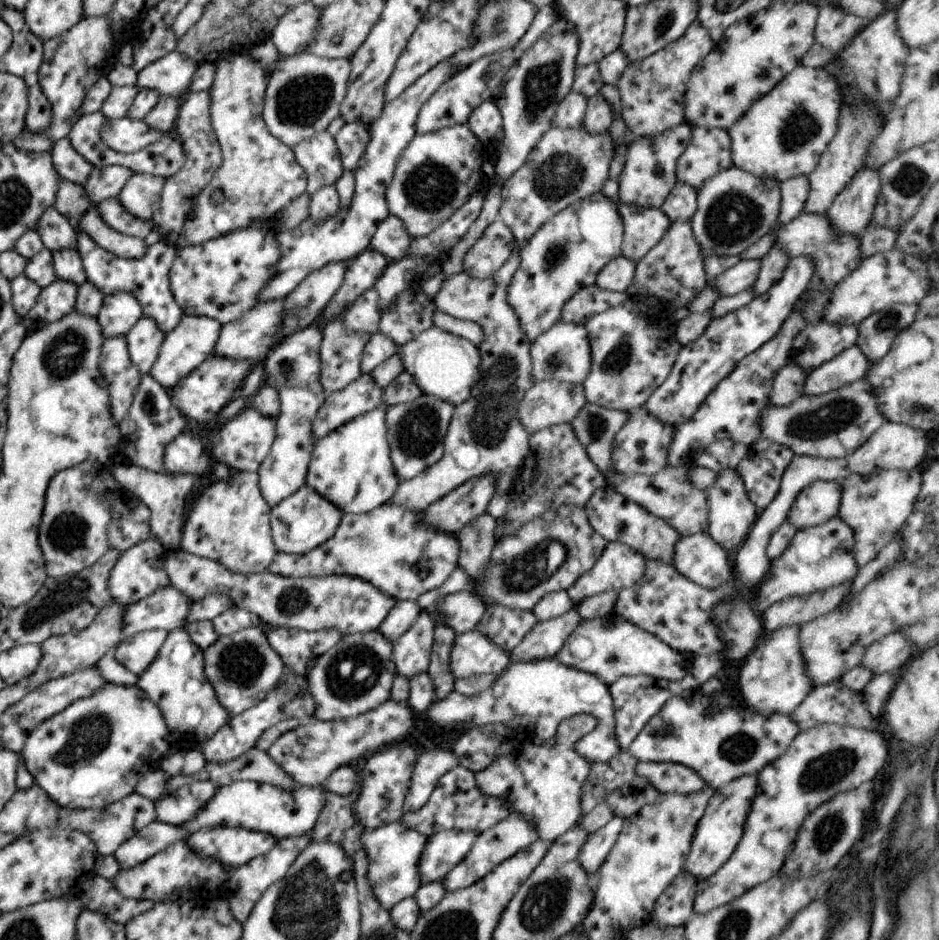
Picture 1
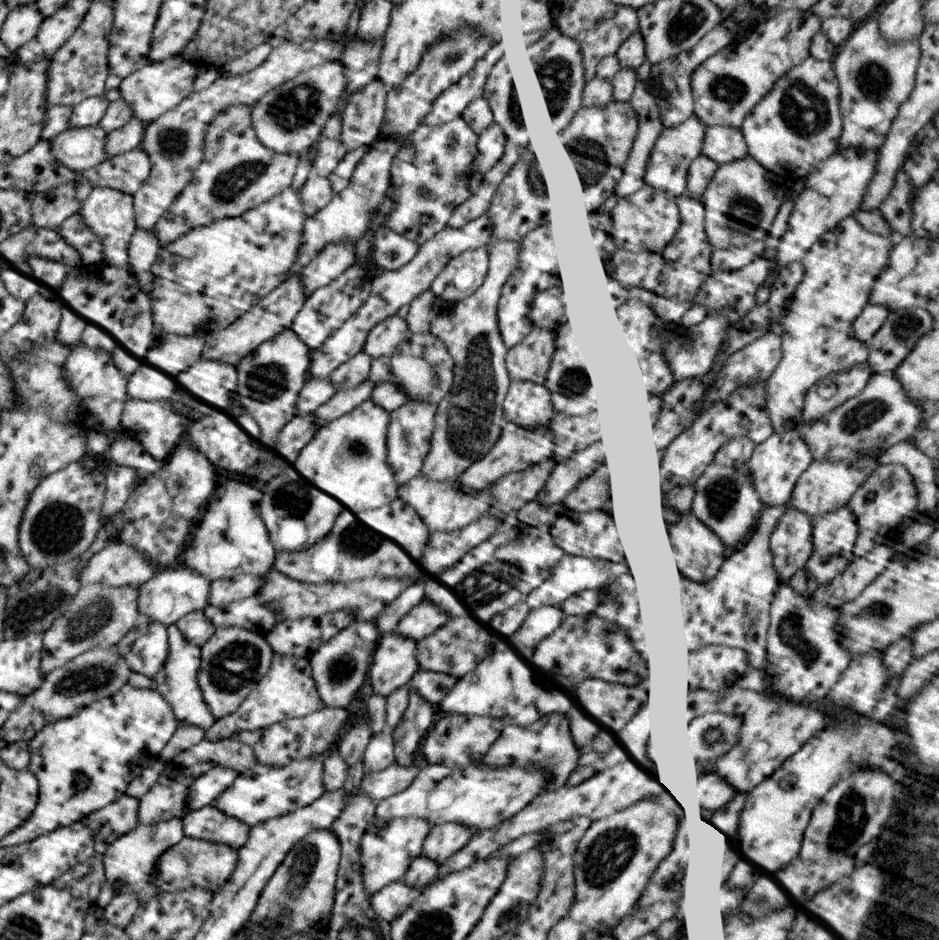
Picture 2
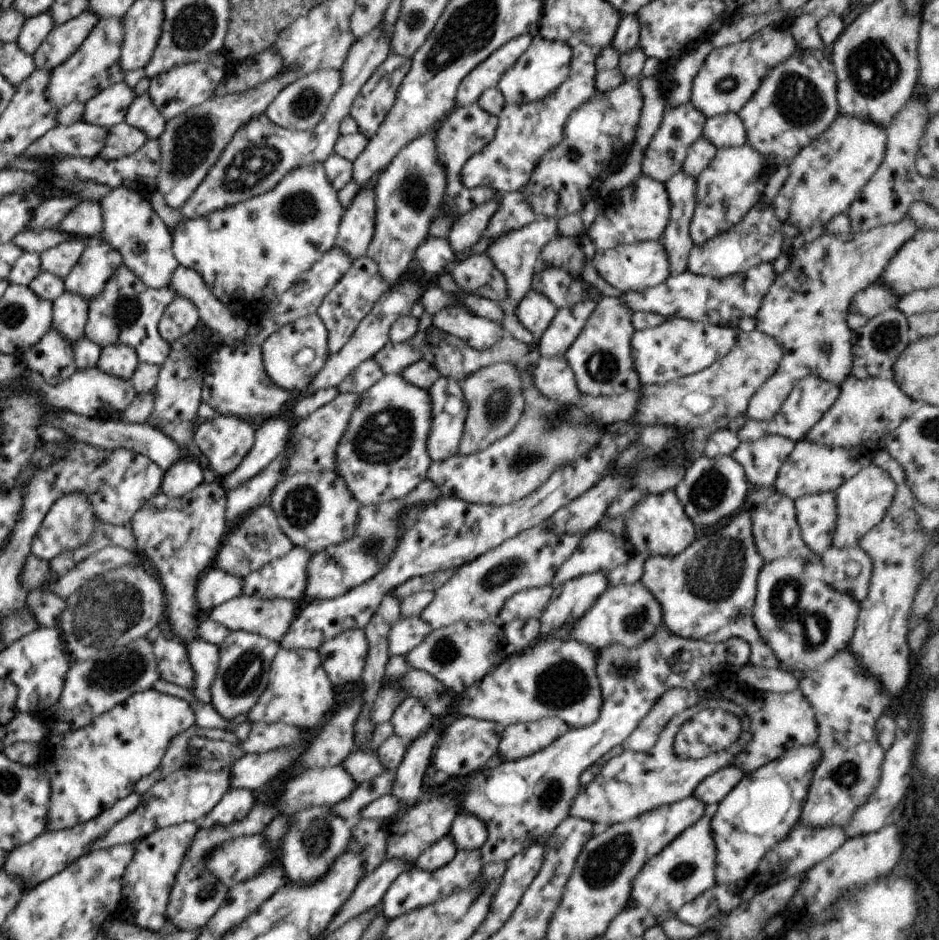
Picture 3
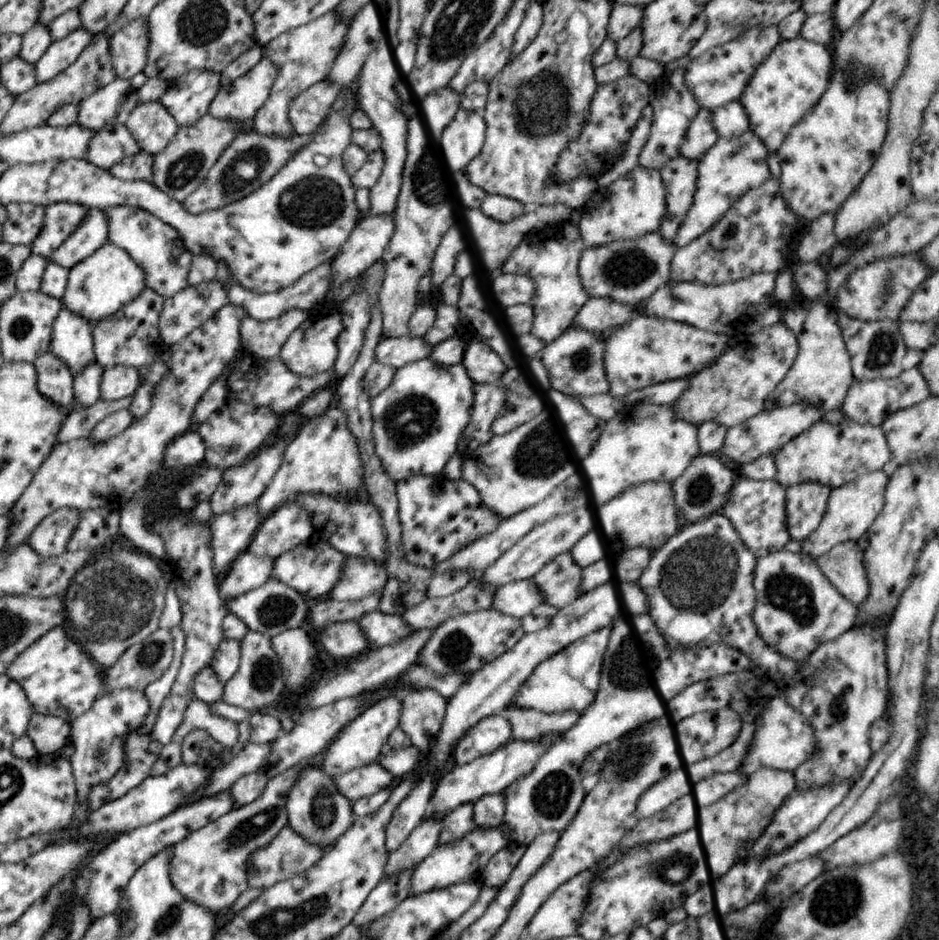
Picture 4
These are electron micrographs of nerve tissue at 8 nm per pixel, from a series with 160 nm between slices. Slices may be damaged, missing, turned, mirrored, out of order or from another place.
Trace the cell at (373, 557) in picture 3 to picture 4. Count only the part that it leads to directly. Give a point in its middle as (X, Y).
(361, 576)

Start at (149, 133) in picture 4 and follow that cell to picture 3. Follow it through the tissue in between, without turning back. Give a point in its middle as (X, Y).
(142, 115)

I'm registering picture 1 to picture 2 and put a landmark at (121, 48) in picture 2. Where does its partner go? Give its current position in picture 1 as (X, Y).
(143, 39)

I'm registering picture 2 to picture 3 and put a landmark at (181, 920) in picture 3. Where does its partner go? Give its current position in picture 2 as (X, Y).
(174, 919)

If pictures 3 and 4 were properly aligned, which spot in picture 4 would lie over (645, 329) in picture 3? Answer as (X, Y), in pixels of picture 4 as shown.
(633, 334)

